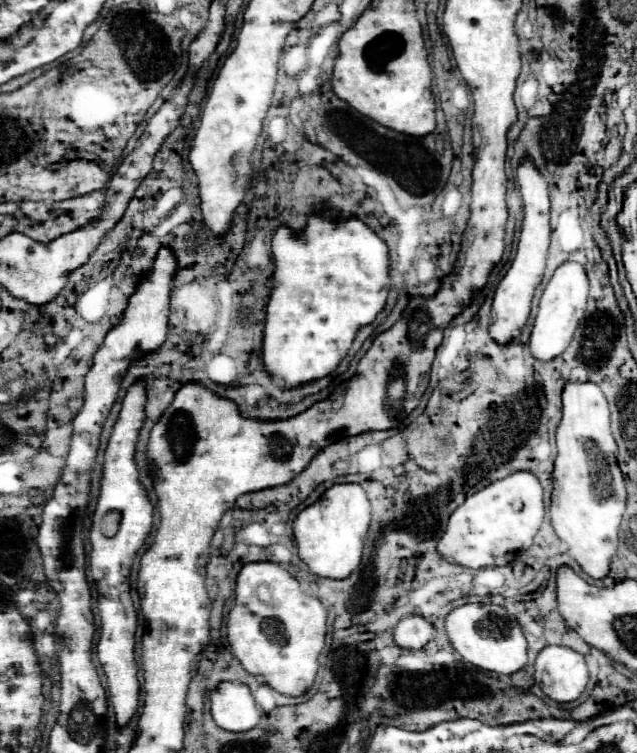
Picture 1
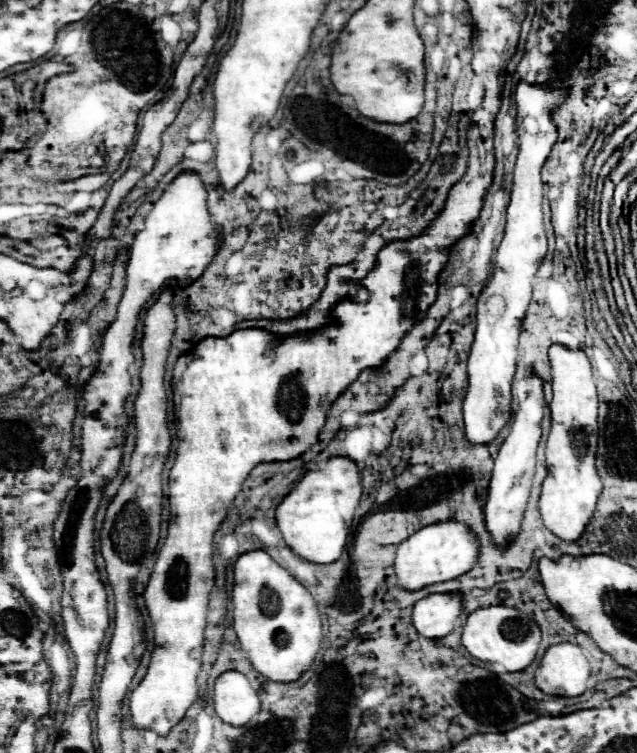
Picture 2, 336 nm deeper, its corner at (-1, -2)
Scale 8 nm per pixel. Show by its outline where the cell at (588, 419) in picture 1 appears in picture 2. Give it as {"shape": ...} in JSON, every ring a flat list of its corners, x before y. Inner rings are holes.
{"shape":[[554,343,548,349,552,365,552,427,546,441,548,475,542,483,540,513,544,525,564,541,578,541,596,509,602,481,594,467,598,441,598,393,590,371,590,361,582,349,568,349]]}

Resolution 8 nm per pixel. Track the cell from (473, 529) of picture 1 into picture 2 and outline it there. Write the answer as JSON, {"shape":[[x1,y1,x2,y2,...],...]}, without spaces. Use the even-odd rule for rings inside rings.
{"shape":[[452,519,446,523,428,525,400,543,394,561,396,581,398,587,404,591,418,591,426,585,460,577,462,573,474,567,476,559,478,559,478,541,462,523]]}

